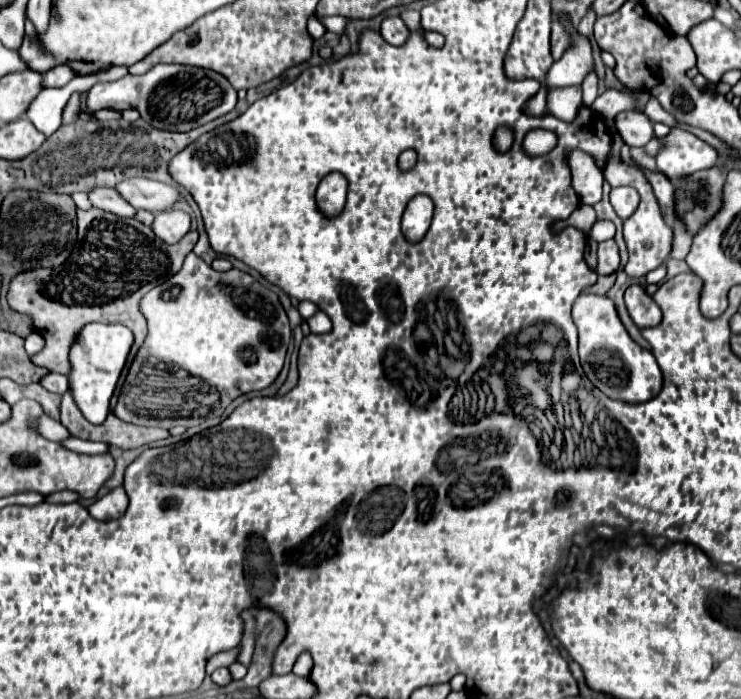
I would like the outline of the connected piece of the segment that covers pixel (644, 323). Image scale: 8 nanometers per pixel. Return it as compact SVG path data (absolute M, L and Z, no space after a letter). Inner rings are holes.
M632 285L626 289L626 307L630 311L630 317L634 323L644 329L644 327L656 327L662 321L662 311L654 303L654 299L646 293L642 285Z

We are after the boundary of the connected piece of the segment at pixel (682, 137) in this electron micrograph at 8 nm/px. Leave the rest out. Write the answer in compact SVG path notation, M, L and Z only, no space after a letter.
M672 129L670 135L662 139L662 145L664 147L656 157L656 165L658 171L674 183L678 183L682 177L688 177L690 173L716 165L716 149L688 131Z

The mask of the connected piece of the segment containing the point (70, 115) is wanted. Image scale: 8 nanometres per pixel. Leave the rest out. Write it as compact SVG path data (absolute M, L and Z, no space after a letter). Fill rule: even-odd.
M74 93L72 99L68 101L68 107L64 109L64 123L78 119L78 115L80 115L80 93Z

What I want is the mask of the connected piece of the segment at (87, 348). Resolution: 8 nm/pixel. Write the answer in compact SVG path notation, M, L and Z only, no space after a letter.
M90 323L84 325L78 337L74 339L74 345L70 349L70 373L68 373L70 391L78 409L90 423L102 423L106 419L116 381L122 373L130 347L132 347L132 331L126 329L124 325Z

